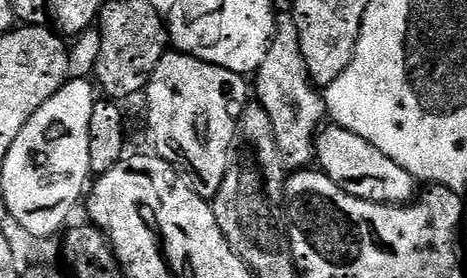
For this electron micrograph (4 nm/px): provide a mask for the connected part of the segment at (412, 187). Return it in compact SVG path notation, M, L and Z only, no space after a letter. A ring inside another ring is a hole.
M326 125L319 130L316 140L316 163L333 183L340 185L340 189L344 189L344 193L352 193L352 197L360 197L360 201L403 204L411 202L420 191L419 180L414 179L412 173L404 169L404 165L396 165L396 161L380 153L380 149L372 145L372 141L366 141L364 137L337 125Z

